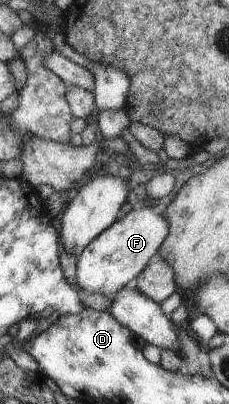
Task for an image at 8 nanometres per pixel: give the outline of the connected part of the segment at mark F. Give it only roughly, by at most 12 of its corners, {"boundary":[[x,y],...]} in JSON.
{"boundary":[[151,207],[116,220],[77,256],[77,287],[112,296],[170,233]]}

